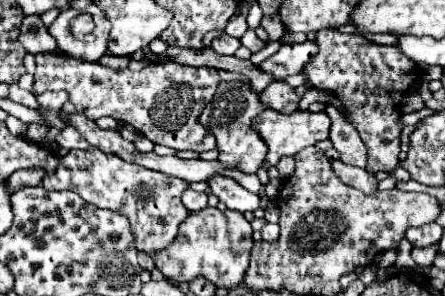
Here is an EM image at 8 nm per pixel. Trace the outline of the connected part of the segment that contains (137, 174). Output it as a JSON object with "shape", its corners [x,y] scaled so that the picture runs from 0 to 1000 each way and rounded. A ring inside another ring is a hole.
{"shape":[[[216,500],[157,507],[148,527],[135,534],[112,635],[108,601],[117,601],[117,588],[99,595],[94,608],[103,642],[162,642],[220,703],[238,703],[283,730],[292,743],[292,777],[306,838],[333,858],[369,845],[396,804],[400,764],[427,723],[404,682],[409,649],[427,628],[418,608],[351,574],[333,574],[301,547],[283,547],[261,520],[238,520]]]}

